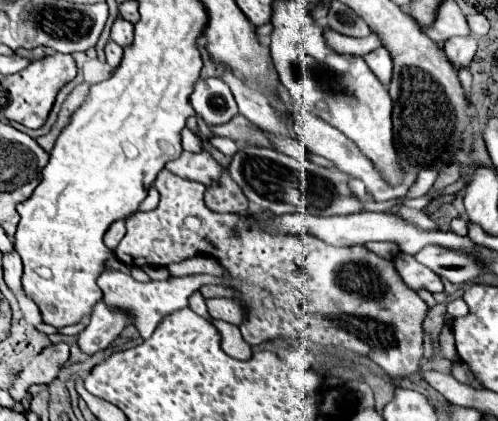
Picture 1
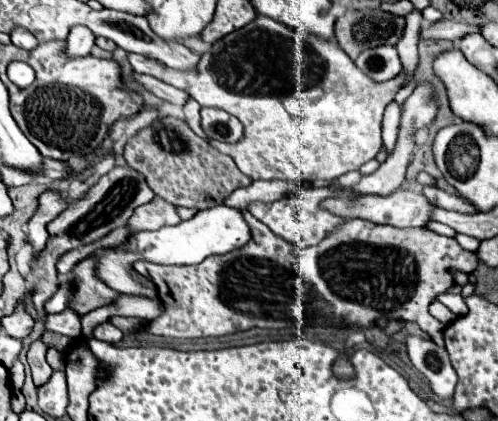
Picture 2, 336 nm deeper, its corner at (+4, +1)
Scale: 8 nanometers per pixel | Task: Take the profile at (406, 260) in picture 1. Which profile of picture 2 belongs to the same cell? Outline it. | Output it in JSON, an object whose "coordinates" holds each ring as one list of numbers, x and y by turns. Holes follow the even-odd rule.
{"coordinates":[[442,293,440,297,438,297,438,301,440,303,444,303,456,317,460,317,460,315,466,315,468,313,468,307,466,307,466,303,464,303,464,299,462,299,462,295,452,295,452,293]]}

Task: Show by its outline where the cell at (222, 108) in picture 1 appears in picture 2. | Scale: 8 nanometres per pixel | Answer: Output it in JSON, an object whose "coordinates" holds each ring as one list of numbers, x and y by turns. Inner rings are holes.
{"coordinates":[[202,109,202,129,216,141,238,143,244,137,242,123,222,109]]}

